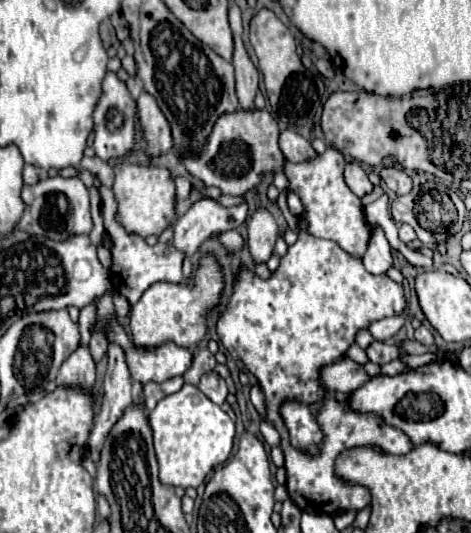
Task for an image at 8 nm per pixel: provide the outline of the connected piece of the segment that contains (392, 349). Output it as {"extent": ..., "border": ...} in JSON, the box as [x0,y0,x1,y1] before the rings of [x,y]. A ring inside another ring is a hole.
{"extent":[365,341,401,365],"border":[[[373,341],[367,349],[365,349],[369,361],[377,363],[377,365],[385,365],[393,359],[397,359],[401,355],[401,349],[397,349],[397,345],[387,345],[381,341]]]}

